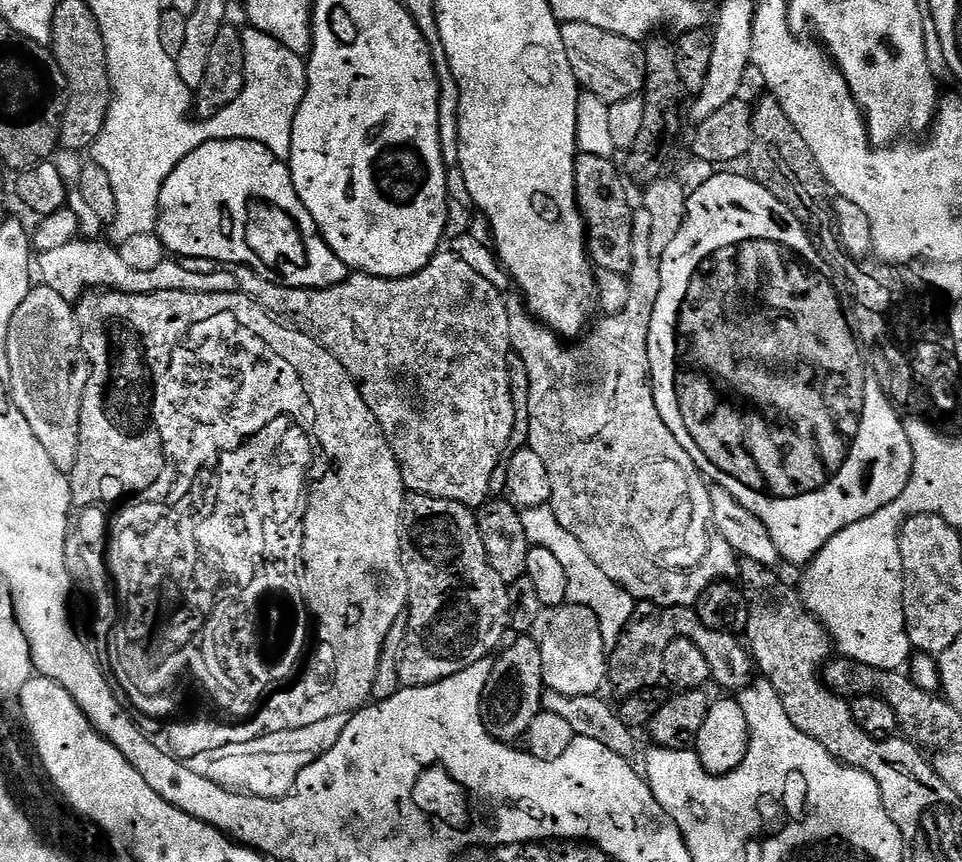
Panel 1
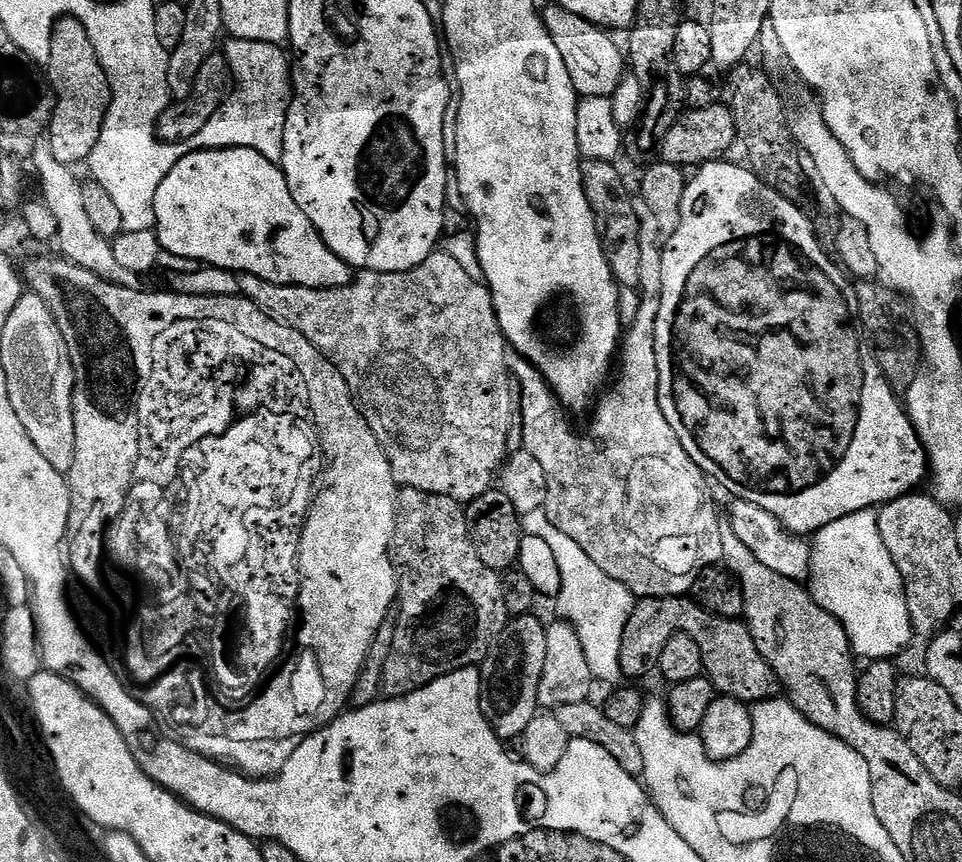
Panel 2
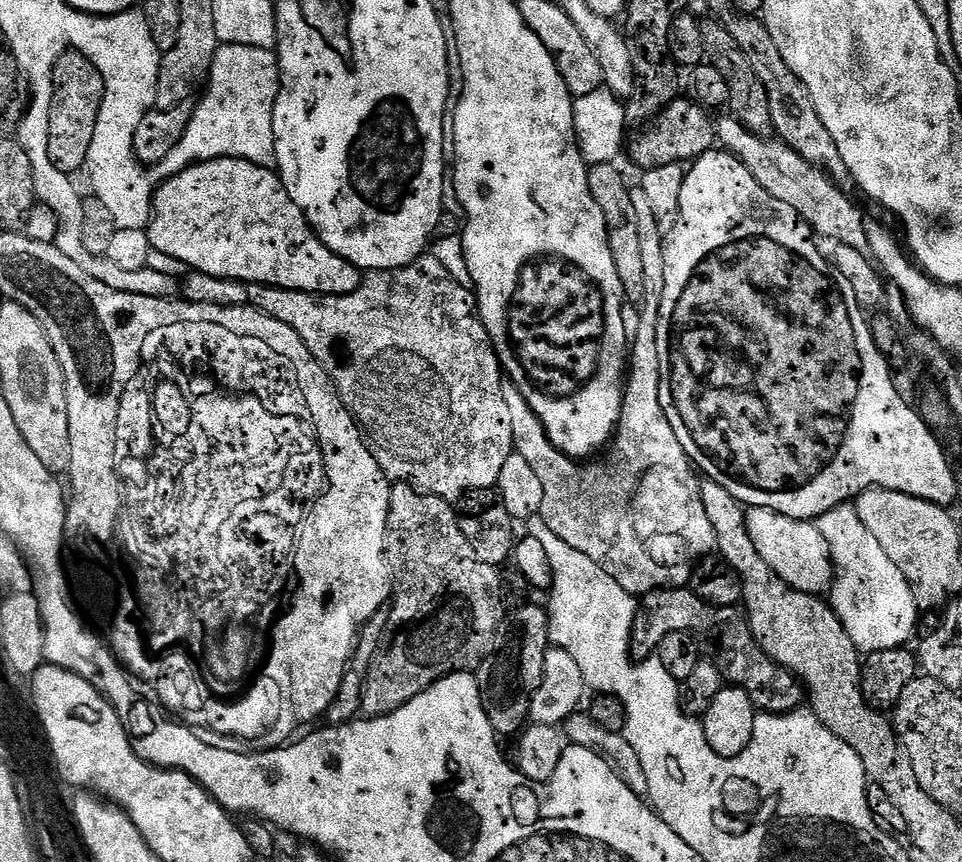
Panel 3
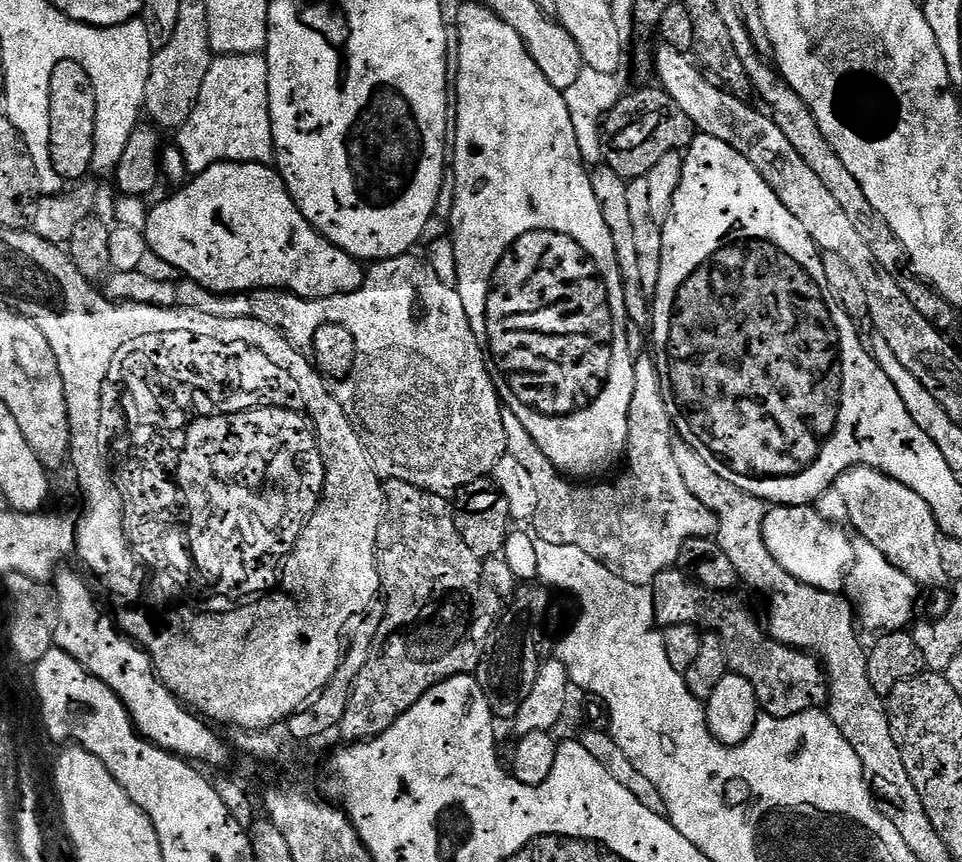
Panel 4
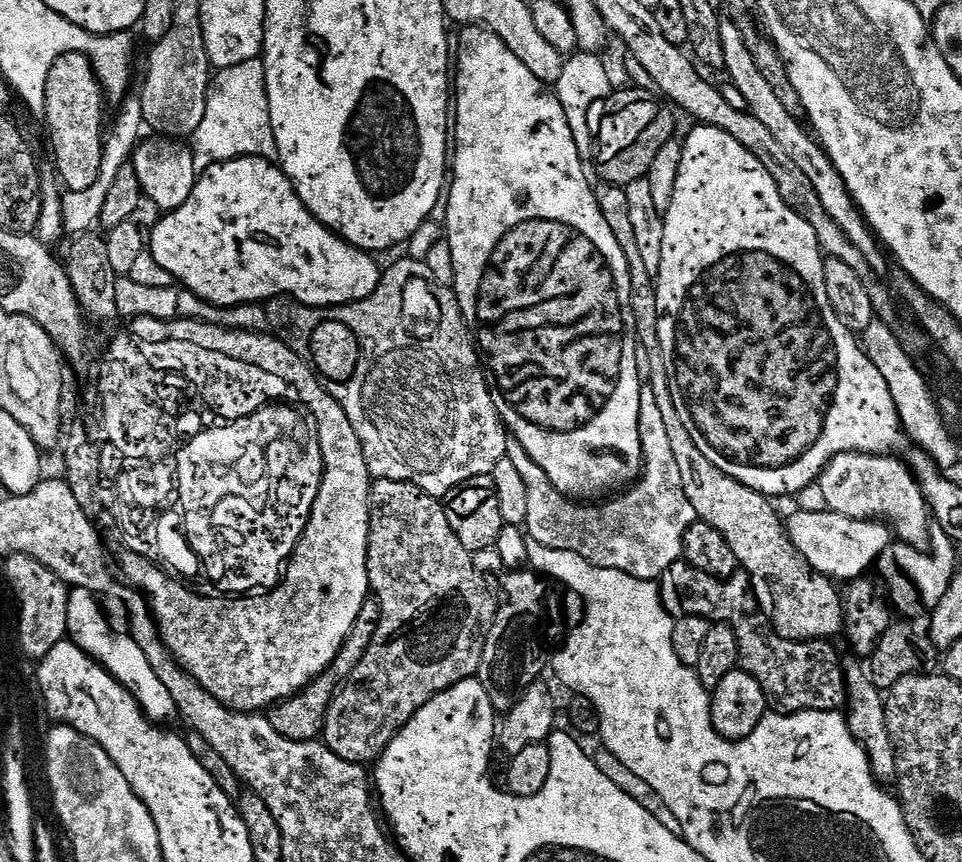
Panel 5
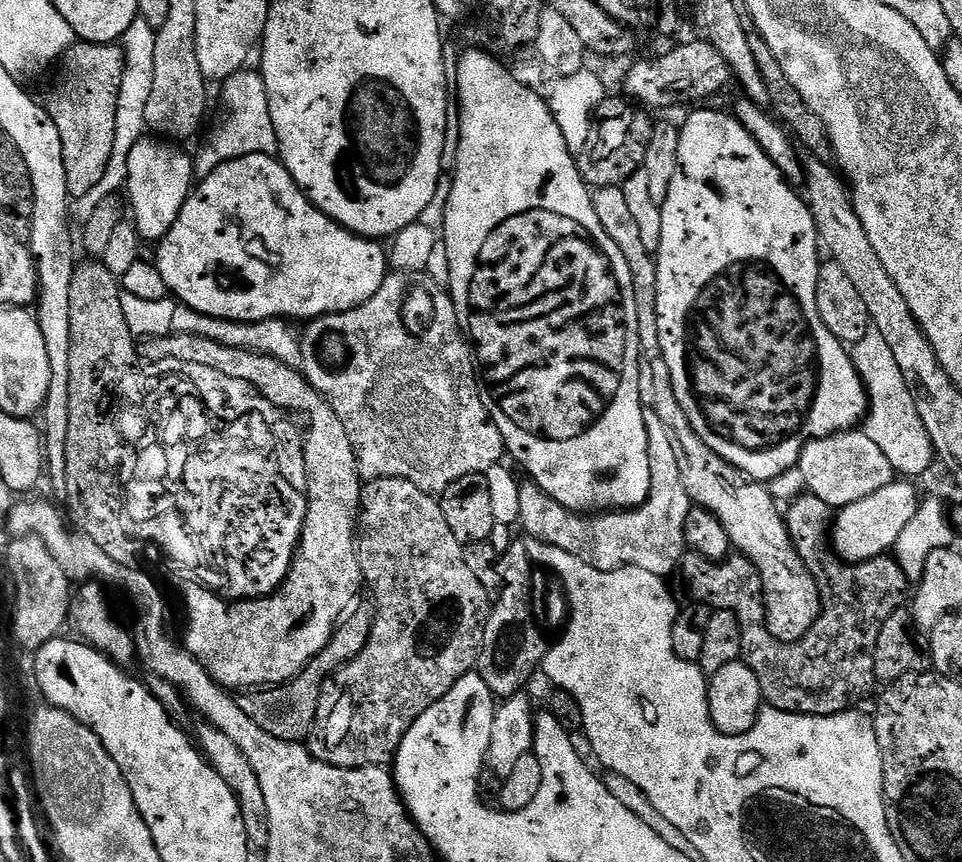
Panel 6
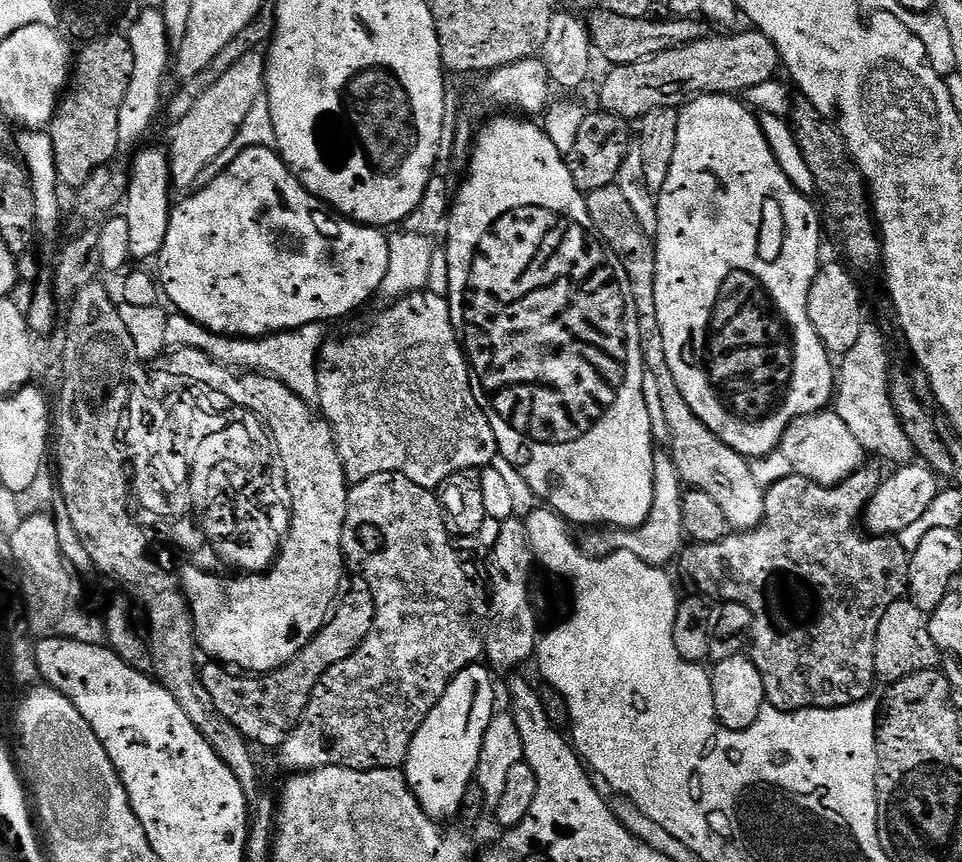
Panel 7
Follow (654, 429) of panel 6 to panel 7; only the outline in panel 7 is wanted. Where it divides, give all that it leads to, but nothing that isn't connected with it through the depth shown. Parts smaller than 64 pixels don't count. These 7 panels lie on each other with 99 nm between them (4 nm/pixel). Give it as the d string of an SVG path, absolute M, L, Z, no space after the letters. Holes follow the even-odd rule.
M657 451L654 455L654 502L646 522L637 528L623 530L588 530L582 536L582 547L590 556L609 556L611 552L629 552L642 562L657 566L668 566L675 561L682 551L686 537L682 526L682 498L685 489L671 455L667 451Z

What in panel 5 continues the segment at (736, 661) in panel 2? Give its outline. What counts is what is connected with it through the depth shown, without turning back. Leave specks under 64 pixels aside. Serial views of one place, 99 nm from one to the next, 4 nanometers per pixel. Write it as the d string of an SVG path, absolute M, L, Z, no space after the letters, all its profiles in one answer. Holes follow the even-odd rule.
M681 558L664 573L662 584L676 595L683 615L697 616L712 624L725 624L734 630L740 651L739 667L762 686L771 711L793 716L799 712L834 712L845 707L848 684L844 681L842 656L836 653L833 643L787 640L778 635L772 629L767 611L756 599L751 579L737 574L730 580L719 580Z

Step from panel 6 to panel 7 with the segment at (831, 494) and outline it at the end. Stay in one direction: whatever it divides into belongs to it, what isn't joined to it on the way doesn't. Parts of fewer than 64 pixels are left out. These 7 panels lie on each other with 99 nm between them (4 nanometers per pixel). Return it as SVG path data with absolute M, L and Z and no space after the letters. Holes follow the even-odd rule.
M834 410L799 416L785 429L778 450L786 456L786 462L790 464L795 475L805 476L829 486L849 480L866 464L863 446L858 442L858 438L854 438L854 434L850 434L846 422L842 422L842 418Z

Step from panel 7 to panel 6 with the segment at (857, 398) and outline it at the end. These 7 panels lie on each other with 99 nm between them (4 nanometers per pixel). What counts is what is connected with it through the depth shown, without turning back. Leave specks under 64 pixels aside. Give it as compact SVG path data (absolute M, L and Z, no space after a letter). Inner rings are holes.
M873 326L869 328L866 338L854 345L850 355L868 392L868 414L863 421L862 431L868 435L870 442L882 449L882 454L886 454L893 473L904 478L922 475L934 464L930 434L926 426L922 426L922 418L918 418L916 399L906 378L902 378L902 370L898 370L898 362L886 338L882 338L882 334L878 334Z

